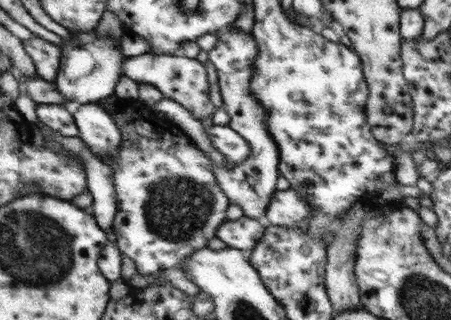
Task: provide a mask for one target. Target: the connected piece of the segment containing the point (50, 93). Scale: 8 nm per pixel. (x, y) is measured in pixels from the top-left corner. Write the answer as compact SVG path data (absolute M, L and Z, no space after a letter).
M27 75L22 88L37 104L57 104L65 106L73 115L82 106L76 101L69 101L59 89L55 81L47 81L41 76L29 77Z

